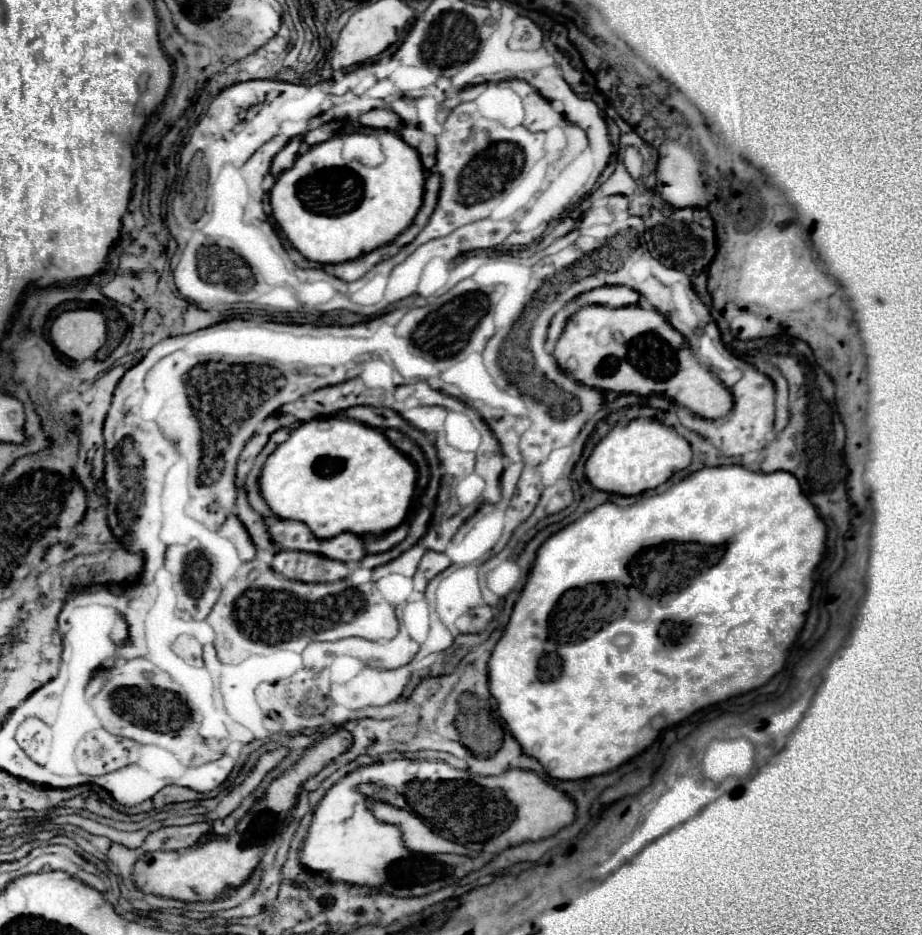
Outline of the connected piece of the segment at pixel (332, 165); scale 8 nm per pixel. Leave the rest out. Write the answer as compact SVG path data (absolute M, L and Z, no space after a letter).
M369 129L367 133L373 133L381 143L381 151L385 153L385 161L381 165L367 167L363 163L345 161L341 157L343 137L335 135L319 145L313 145L305 155L299 155L293 167L283 171L271 189L273 219L279 223L291 245L309 261L343 263L357 259L359 255L369 253L381 245L387 245L413 223L421 207L425 173L419 163L419 153L391 131Z

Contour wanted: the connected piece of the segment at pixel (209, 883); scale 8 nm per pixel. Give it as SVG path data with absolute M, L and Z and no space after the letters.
M241 835L215 837L211 841L187 847L187 851L153 851L143 855L135 863L135 885L143 893L153 893L179 901L215 901L215 897L225 897L229 889L243 885L253 869L257 867L263 849L241 849Z

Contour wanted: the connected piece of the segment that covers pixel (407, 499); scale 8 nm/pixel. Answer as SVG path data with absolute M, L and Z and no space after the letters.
M325 417L301 423L263 465L259 487L265 503L281 519L305 523L319 539L343 531L365 535L399 527L415 493L417 471L387 437L347 417Z

